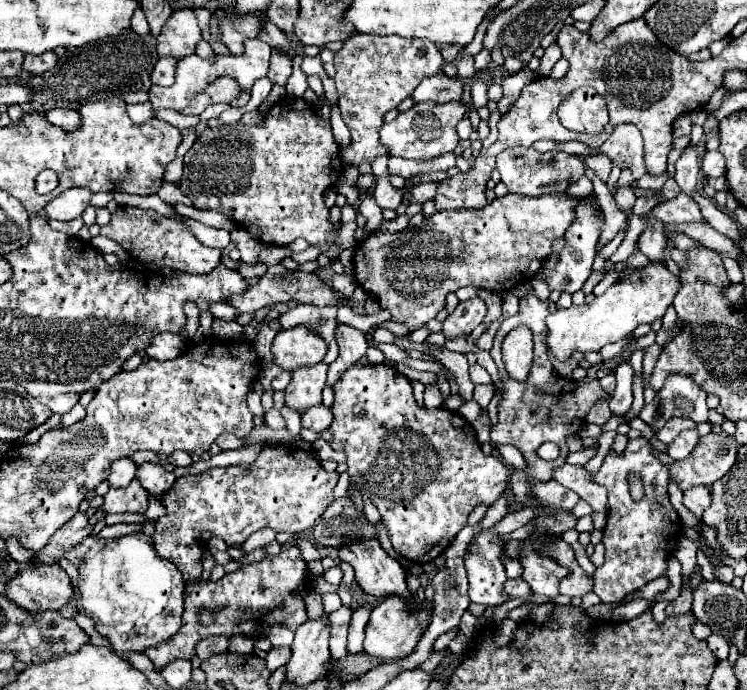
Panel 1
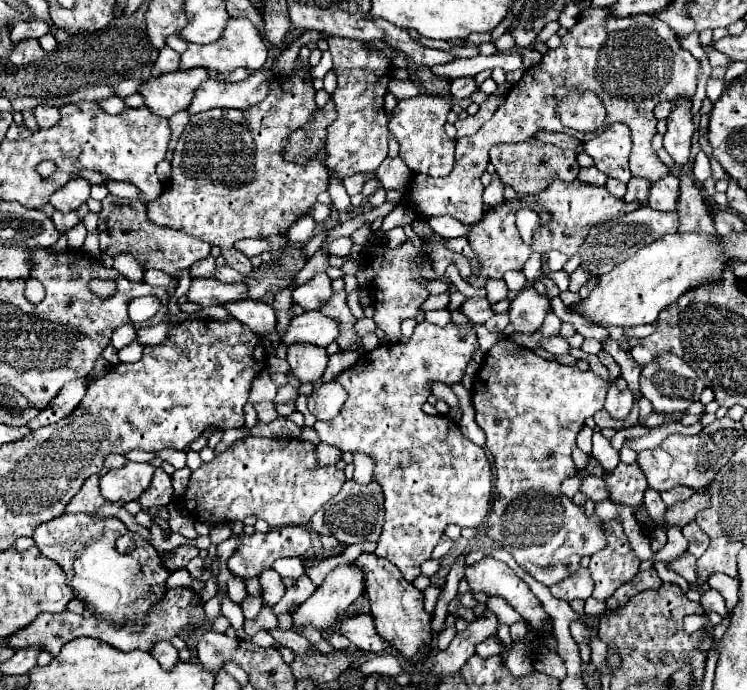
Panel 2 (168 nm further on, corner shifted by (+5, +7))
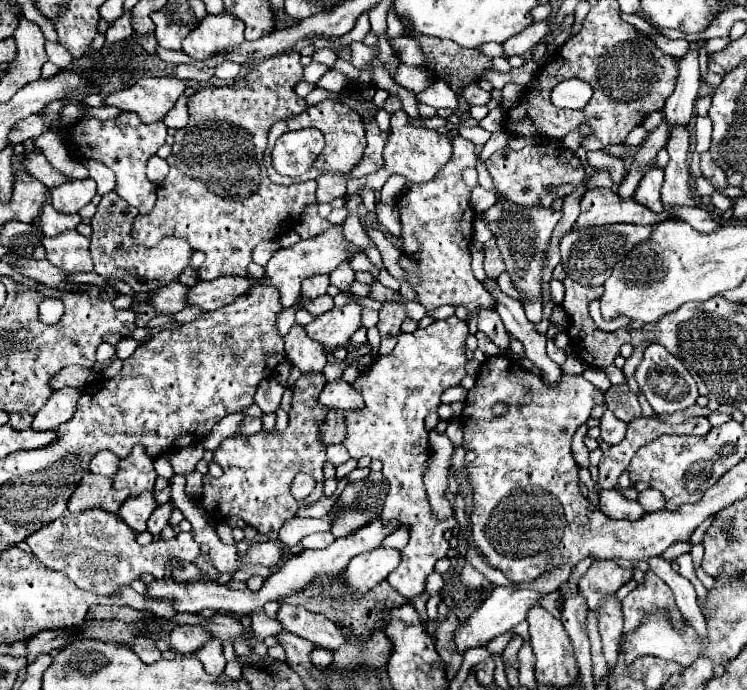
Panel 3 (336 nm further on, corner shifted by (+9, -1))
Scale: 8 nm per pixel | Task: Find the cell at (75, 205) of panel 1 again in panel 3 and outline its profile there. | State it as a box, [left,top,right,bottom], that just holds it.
[50,179,96,213]

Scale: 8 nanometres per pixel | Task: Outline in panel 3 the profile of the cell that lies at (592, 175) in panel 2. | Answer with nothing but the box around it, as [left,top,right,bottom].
[586,171,612,189]

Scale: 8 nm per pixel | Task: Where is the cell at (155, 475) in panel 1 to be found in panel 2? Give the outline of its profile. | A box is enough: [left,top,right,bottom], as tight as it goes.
[138,469,172,509]

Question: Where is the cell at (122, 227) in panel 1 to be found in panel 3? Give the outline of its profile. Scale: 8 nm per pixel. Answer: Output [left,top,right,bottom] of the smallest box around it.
[90,191,194,293]

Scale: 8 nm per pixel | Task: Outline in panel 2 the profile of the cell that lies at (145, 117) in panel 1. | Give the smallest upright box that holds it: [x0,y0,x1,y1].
[98,97,126,115]

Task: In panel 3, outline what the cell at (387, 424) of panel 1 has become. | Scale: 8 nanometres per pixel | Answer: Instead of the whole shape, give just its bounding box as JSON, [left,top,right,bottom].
[342,315,468,599]

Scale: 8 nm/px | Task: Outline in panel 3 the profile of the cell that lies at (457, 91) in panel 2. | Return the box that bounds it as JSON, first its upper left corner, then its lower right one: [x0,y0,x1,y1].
[464,85,490,105]

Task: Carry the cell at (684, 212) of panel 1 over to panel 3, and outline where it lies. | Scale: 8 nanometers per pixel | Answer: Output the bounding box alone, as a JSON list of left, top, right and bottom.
[634,167,664,213]

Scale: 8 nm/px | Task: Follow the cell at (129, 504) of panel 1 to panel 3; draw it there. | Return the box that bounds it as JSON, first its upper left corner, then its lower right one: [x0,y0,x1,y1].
[112,445,156,497]

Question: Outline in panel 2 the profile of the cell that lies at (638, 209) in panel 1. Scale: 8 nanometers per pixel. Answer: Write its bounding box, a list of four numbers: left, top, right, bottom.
[543,270,570,292]

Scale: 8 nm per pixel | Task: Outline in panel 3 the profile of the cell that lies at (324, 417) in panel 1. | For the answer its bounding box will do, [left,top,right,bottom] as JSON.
[318,379,364,411]

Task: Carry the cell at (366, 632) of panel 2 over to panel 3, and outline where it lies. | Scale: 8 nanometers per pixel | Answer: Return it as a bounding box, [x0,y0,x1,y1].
[276,605,348,651]

